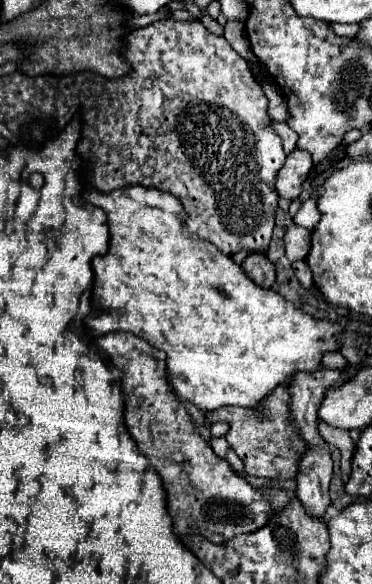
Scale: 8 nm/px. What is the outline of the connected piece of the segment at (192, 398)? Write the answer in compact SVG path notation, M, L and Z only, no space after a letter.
M126 186L120 188L116 192L110 194L112 200L126 200L126 208L118 208L116 212L112 212L112 248L110 252L106 252L104 256L100 256L100 260L96 260L94 266L94 288L92 294L94 298L100 300L102 308L94 314L88 316L84 322L90 330L98 332L98 334L106 334L106 332L132 332L140 338L144 338L146 342L150 342L154 348L160 348L166 352L166 380L170 384L170 388L174 390L174 394L180 400L188 400L194 406L198 406L200 410L216 410L220 406L244 406L244 408L252 408L256 406L264 396L268 396L278 384L288 382L288 378L298 372L298 370L308 370L314 372L320 366L320 358L326 350L338 350L338 342L336 342L336 334L342 330L338 324L330 324L324 320L316 320L312 316L308 316L306 312L302 312L300 308L296 308L294 304L290 304L284 296L260 288L256 286L252 280L248 280L248 276L244 274L244 270L232 262L230 256L224 256L214 244L210 244L208 240L202 240L194 234L188 232L188 228L184 226L184 208L180 206L180 202L172 196L172 194L164 194L156 188L144 188L144 186Z

